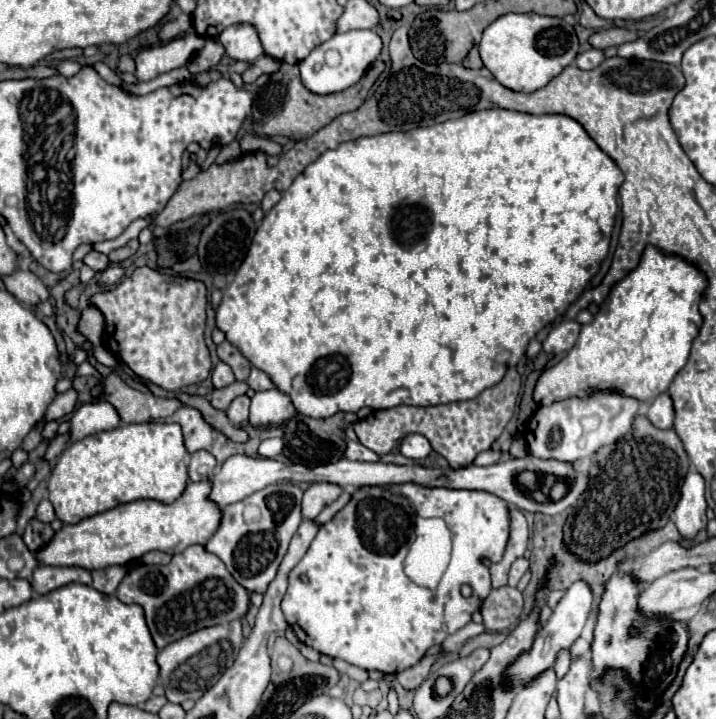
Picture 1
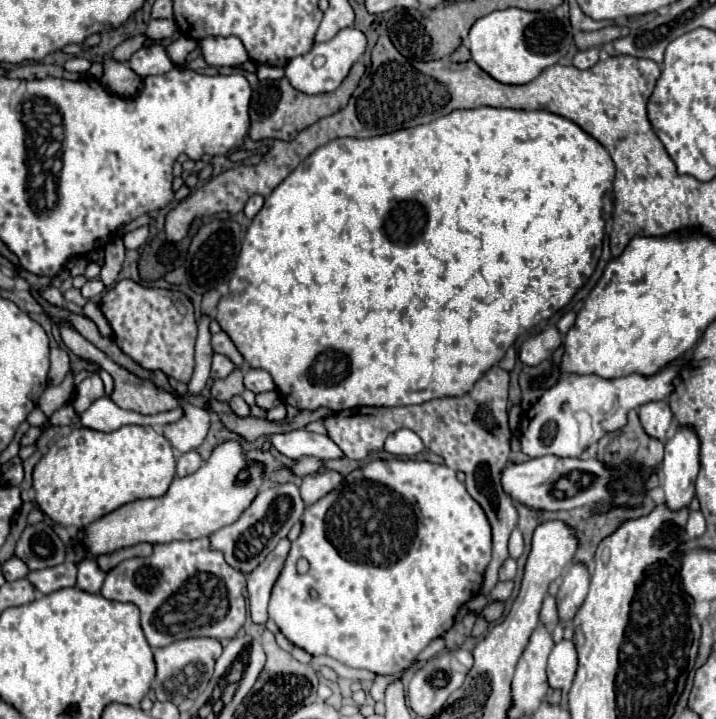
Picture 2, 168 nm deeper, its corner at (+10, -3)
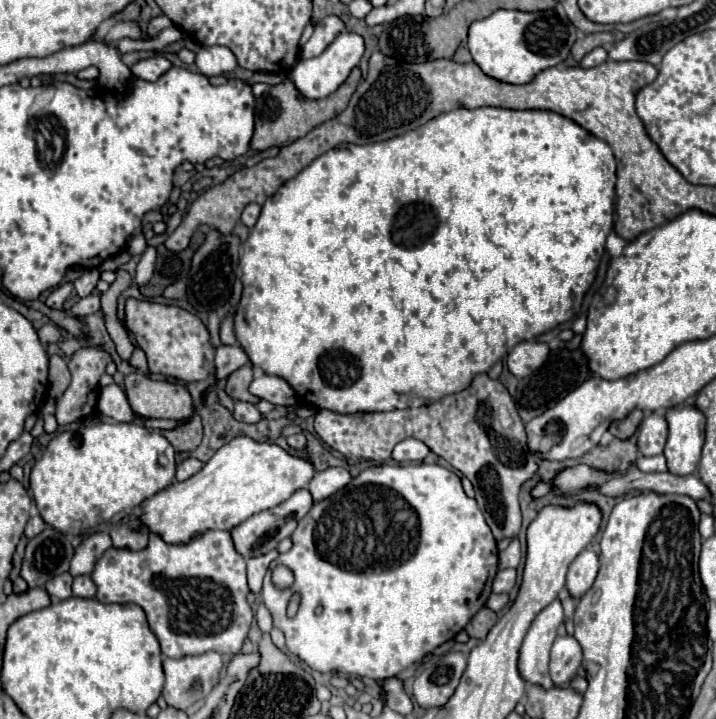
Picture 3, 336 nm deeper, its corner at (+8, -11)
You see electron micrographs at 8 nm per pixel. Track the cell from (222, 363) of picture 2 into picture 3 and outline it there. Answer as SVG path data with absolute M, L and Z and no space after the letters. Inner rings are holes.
M220 346L216 350L216 382L228 378L232 372L248 364L248 356L240 346Z

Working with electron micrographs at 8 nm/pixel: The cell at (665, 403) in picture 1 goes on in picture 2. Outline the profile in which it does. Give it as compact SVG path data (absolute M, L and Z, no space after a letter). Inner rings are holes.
M664 400L642 404L638 408L638 416L640 416L642 428L646 430L648 436L652 436L660 442L666 440L666 432L672 424L672 410Z

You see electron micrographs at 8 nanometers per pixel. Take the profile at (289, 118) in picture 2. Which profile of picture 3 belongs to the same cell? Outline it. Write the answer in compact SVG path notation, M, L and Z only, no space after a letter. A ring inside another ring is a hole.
M354 68L350 72L348 80L332 96L328 96L324 100L308 100L308 98L302 98L300 92L296 92L296 88L290 80L282 80L280 84L272 86L268 92L264 92L256 100L256 130L254 130L250 146L254 150L266 150L270 146L282 148L282 146L292 144L300 136L306 136L312 128L316 128L316 126L324 124L326 120L332 120L334 116L344 112L358 82L360 82L360 68Z

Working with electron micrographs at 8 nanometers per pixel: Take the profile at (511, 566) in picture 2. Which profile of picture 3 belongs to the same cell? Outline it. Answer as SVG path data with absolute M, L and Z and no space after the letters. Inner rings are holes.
M508 568L508 570L502 570L498 572L498 576L494 578L494 586L492 586L492 592L494 594L502 594L502 592L510 592L516 584L516 570L514 568Z

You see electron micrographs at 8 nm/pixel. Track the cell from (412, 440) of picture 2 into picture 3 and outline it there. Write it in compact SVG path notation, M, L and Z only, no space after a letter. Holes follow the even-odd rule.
M406 438L394 446L392 458L396 462L422 462L428 452L430 452L430 448L424 442L416 440L416 438Z

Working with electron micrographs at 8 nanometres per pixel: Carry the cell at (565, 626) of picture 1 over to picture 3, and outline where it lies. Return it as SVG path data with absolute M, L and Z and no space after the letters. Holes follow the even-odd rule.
M584 550L578 554L578 558L570 564L568 576L566 576L566 588L572 598L584 596L588 588L592 588L594 578L598 574L598 554L594 550Z

